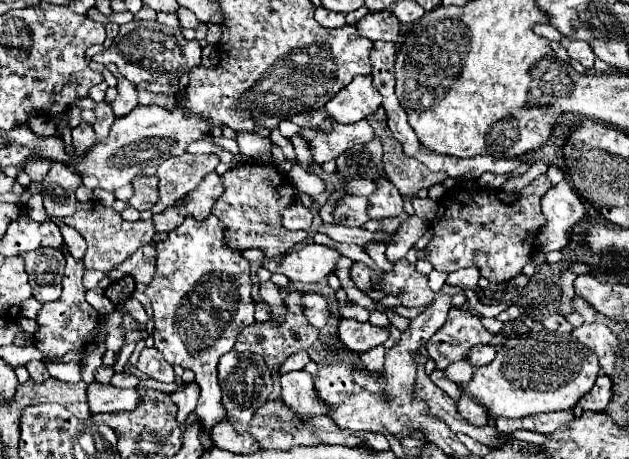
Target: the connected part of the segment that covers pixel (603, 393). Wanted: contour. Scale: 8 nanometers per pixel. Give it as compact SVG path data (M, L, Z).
M598 375L594 387L582 399L578 399L578 403L574 407L574 415L580 417L584 411L604 411L610 403L610 397L612 397L610 387L612 387L610 377Z

